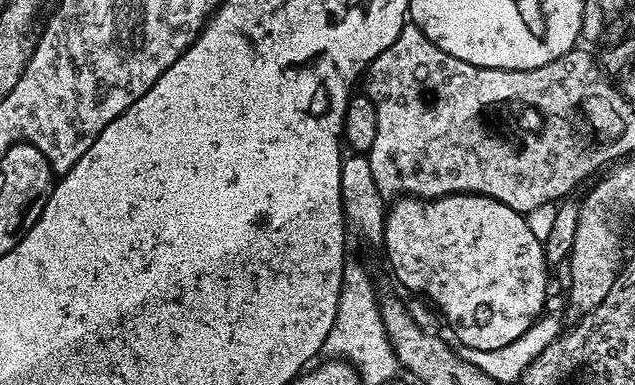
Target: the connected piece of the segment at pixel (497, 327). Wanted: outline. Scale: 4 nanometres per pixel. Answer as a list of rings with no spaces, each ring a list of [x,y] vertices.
[[[453,193],[447,197],[435,197],[423,199],[403,195],[393,202],[386,210],[386,230],[382,236],[386,257],[390,260],[390,269],[394,277],[406,289],[411,289],[414,295],[421,295],[431,306],[436,307],[439,314],[446,316],[454,337],[459,341],[459,346],[467,349],[479,349],[480,351],[496,351],[496,347],[504,347],[509,350],[518,342],[520,335],[532,327],[532,323],[543,316],[546,305],[546,251],[543,242],[534,234],[534,229],[529,225],[523,214],[516,212],[512,207],[500,203],[491,197],[481,197],[478,193]]]

